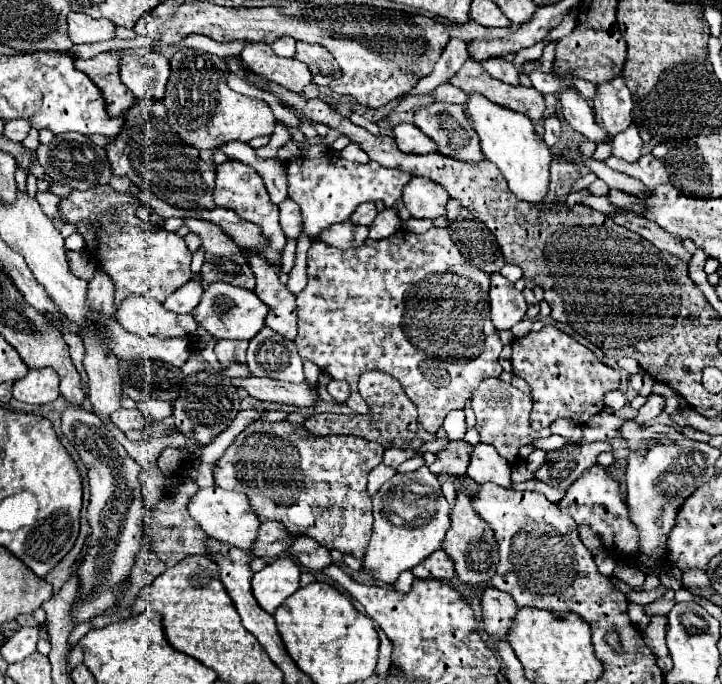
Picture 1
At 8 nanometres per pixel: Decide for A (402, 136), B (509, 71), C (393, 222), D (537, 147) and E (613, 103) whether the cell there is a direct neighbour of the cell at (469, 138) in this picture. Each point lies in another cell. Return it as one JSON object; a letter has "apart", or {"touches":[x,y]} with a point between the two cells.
{"A":{"touches":[426,135]},"B":"apart","C":"apart","D":{"touches":[475,131]},"E":"apart"}

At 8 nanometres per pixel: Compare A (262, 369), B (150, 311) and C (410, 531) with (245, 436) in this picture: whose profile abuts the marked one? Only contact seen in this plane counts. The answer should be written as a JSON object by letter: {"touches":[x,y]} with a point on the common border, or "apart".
{"A":"apart","B":"apart","C":{"touches":[371,530]}}

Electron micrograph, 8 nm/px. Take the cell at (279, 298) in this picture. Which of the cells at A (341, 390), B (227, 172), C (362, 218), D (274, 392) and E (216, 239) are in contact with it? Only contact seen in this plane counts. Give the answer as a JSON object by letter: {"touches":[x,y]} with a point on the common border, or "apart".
{"A":"apart","B":{"touches":[265,259]},"C":"apart","D":"apart","E":{"touches":[251,270]}}

